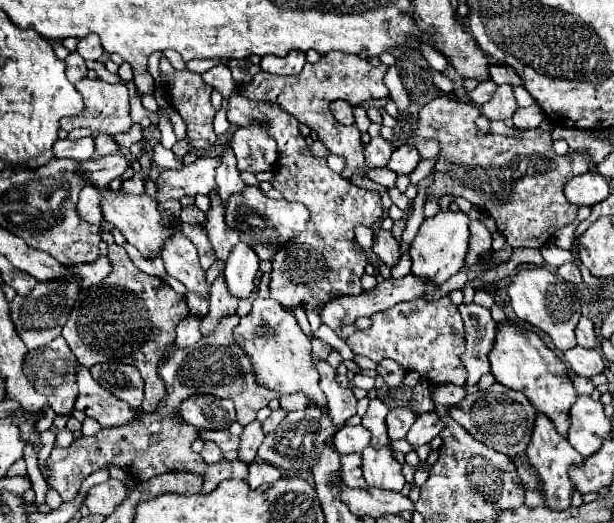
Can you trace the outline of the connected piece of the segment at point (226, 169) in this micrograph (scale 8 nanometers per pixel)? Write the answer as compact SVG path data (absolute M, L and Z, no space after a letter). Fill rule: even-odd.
M227 149L221 155L221 165L217 167L217 189L223 203L227 203L229 195L241 193L245 189L245 183L241 181L241 173L233 157L233 149Z

